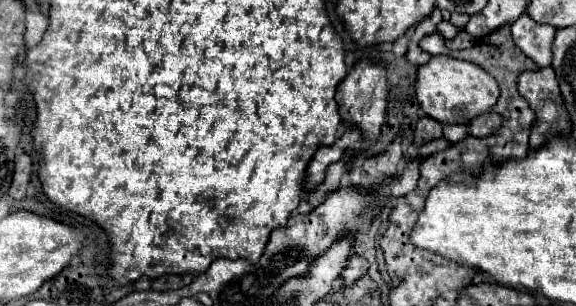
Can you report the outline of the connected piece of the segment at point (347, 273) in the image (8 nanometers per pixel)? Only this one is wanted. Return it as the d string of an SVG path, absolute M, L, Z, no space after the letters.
M352 255L348 265L344 267L342 271L342 281L344 285L352 285L360 275L364 275L368 271L368 261L364 257L358 257L358 255Z

